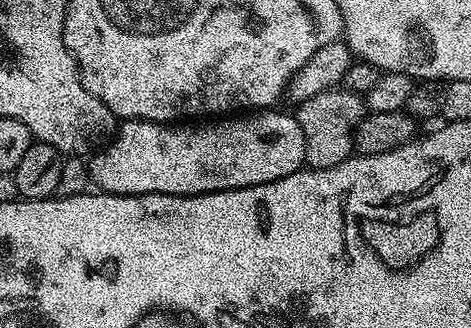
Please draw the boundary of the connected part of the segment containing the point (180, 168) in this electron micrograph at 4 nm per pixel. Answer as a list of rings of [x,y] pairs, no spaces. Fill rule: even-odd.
[[[260,109],[255,113],[240,113],[235,117],[216,117],[211,121],[204,121],[201,127],[196,125],[165,125],[151,123],[145,119],[129,119],[121,122],[118,134],[109,142],[108,146],[95,152],[90,159],[90,179],[97,183],[101,192],[109,195],[145,195],[146,193],[162,193],[163,195],[205,195],[215,191],[229,191],[230,189],[242,189],[250,185],[262,185],[270,181],[278,181],[278,177],[290,177],[290,173],[301,170],[305,166],[306,139],[302,137],[302,125],[298,125],[295,114],[288,115],[281,109]]]

